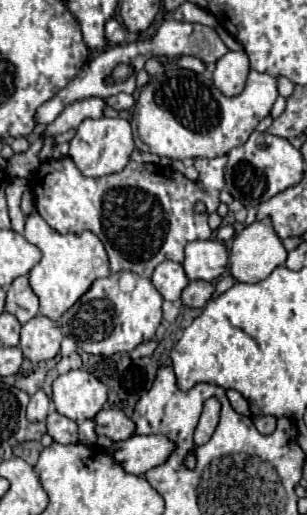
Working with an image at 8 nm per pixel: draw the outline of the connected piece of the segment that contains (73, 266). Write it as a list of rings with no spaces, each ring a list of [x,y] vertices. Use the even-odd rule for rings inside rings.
[[[30,213],[26,217],[24,237],[42,251],[42,259],[38,265],[32,267],[28,279],[32,291],[40,299],[40,313],[50,319],[60,319],[62,313],[68,311],[90,289],[94,279],[110,275],[104,245],[90,231],[82,231],[80,235],[58,235],[50,231],[46,221],[38,213]]]

